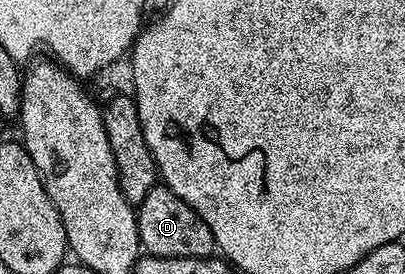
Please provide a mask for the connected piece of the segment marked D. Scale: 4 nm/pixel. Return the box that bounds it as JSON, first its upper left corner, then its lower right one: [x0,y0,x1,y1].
[135,184,216,258]

